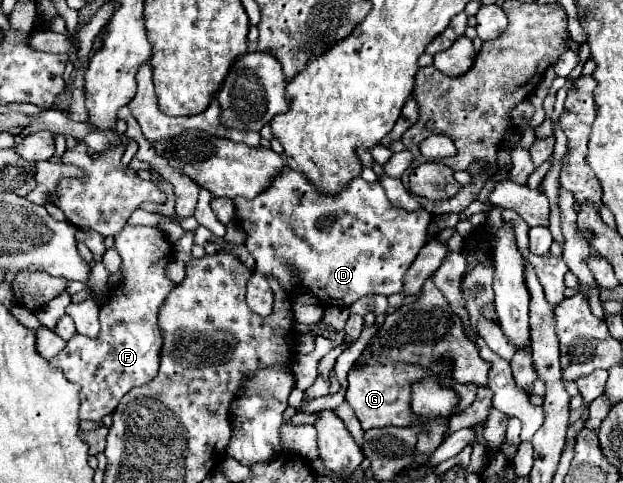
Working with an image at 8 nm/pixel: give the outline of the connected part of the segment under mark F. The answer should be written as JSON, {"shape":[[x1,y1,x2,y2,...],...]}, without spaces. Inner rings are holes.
{"shape":[[124,226,116,236,114,248,122,256,124,280,110,290,106,304,100,308,100,334,96,338,74,334,66,348,50,360,52,366,64,372,66,380,80,384,80,420,92,422,112,414,126,392,150,382,158,374,162,352,158,312,176,286,166,276,174,254,172,244,158,226]]}

